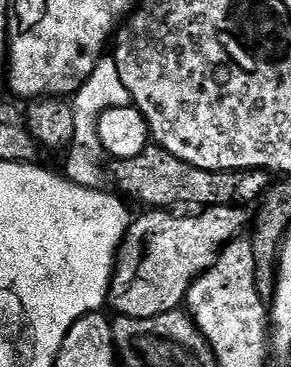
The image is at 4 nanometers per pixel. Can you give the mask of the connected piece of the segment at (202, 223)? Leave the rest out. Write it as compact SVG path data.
M214 205L208 208L205 208L203 211L196 211L193 217L175 217L175 212L172 211L148 211L145 217L140 217L129 224L126 235L120 241L120 249L116 253L116 266L112 272L112 282L108 285L108 300L107 304L112 305L113 314L122 316L122 317L133 317L134 319L150 319L154 315L162 315L163 313L169 313L175 309L180 309L181 306L185 304L188 291L192 286L193 282L197 280L203 273L210 268L210 266L216 263L216 260L220 257L220 252L224 250L224 246L231 243L231 241L237 240L241 236L240 233L245 232L246 226L249 224L250 217L248 217L243 208L238 205Z

